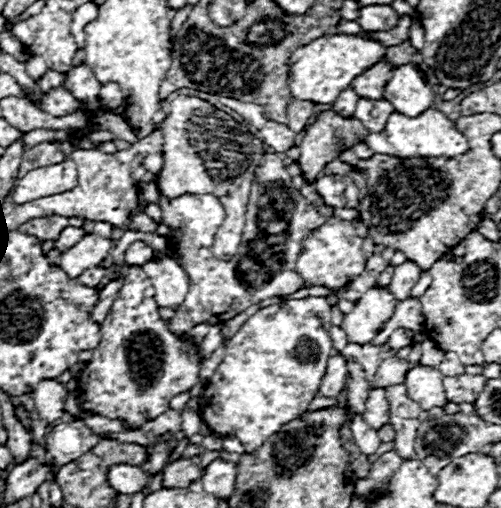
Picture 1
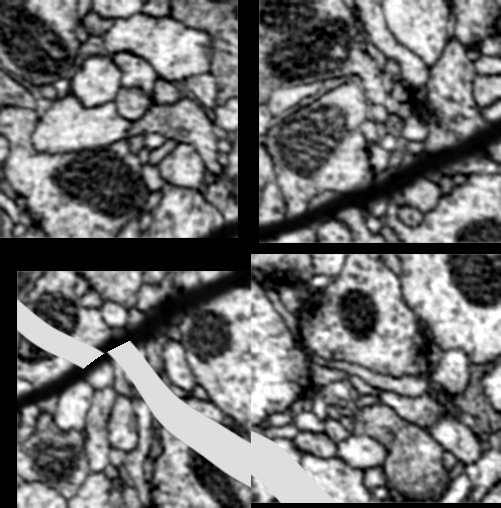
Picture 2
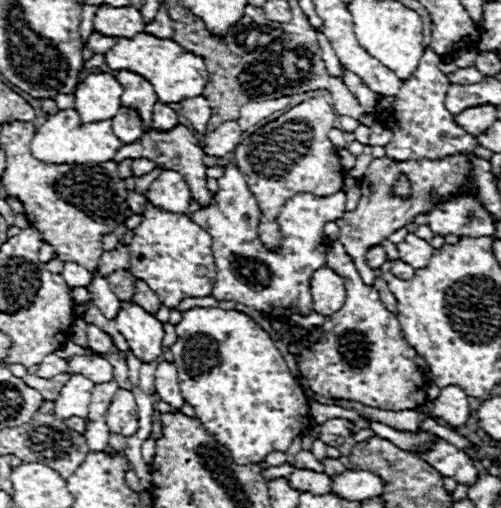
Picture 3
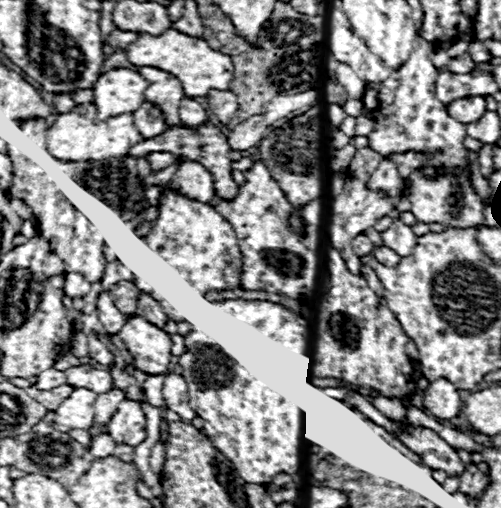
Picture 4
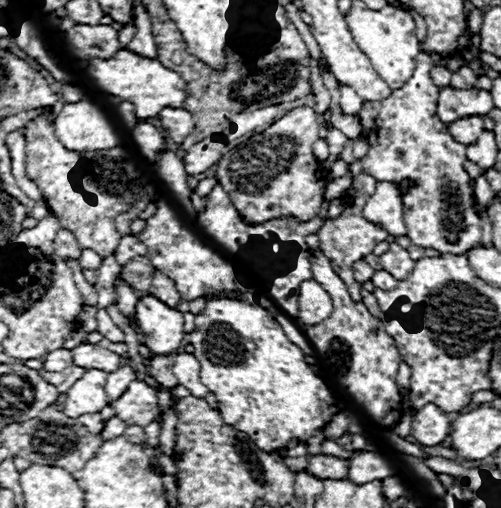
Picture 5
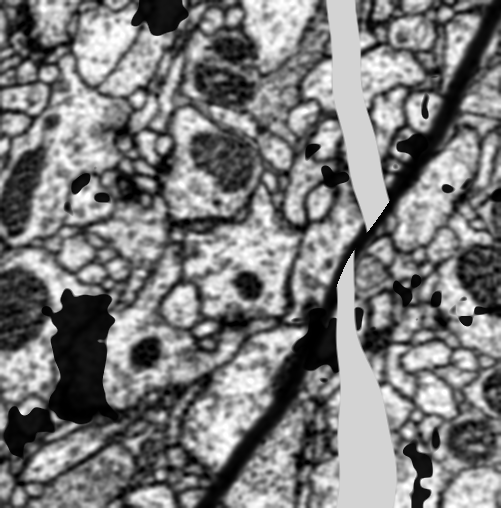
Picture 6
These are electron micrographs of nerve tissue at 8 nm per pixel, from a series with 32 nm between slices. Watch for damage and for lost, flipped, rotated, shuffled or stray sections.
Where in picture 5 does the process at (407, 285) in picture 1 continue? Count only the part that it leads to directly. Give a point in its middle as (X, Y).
(126, 299)

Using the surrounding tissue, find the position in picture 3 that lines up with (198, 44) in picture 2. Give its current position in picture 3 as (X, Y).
(196, 67)

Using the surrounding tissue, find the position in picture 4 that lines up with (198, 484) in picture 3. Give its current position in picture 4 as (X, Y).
(209, 496)

